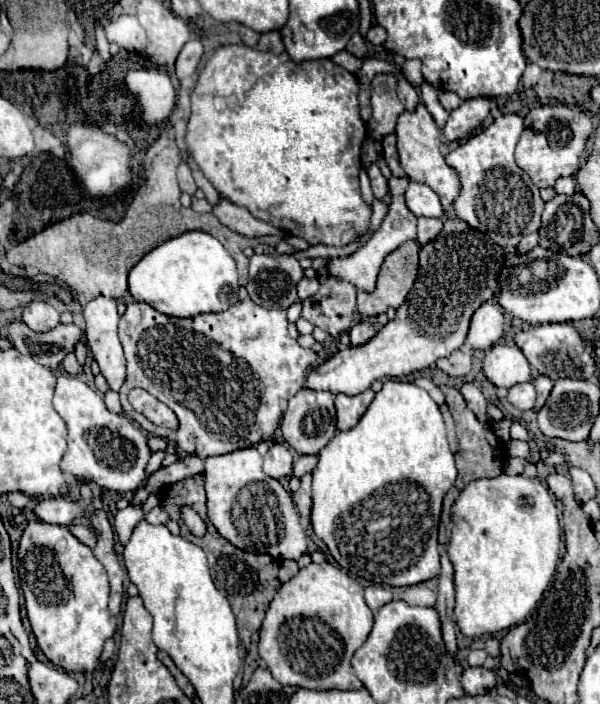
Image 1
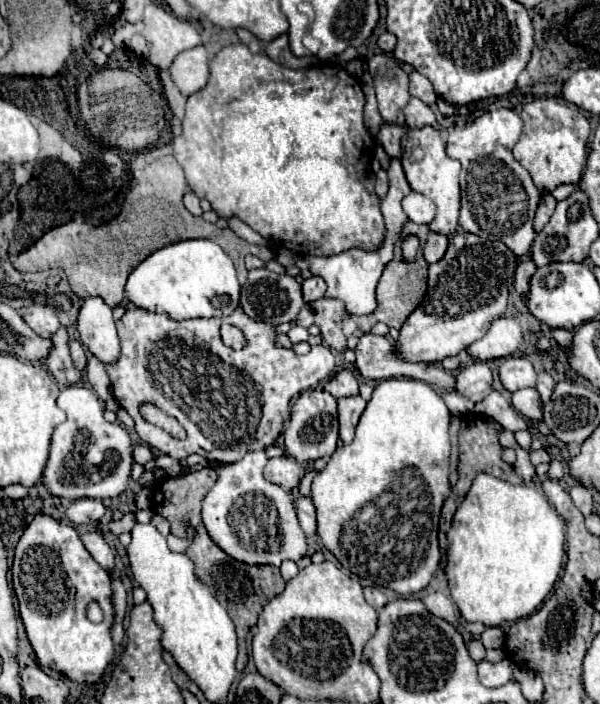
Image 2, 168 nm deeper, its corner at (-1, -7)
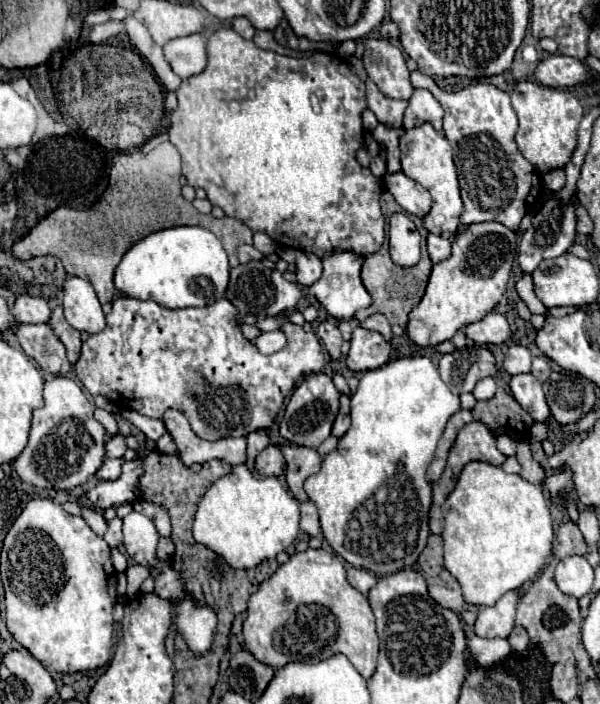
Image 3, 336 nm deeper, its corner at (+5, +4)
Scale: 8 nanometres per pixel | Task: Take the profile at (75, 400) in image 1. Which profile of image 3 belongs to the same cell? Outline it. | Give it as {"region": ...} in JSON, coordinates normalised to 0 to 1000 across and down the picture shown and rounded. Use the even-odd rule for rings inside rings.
{"region":[[[87,536],[73,547],[73,578],[57,581],[47,632],[20,655],[40,686],[67,695],[123,695],[157,678],[173,655],[173,607],[157,595],[157,575],[137,550],[113,536]]]}

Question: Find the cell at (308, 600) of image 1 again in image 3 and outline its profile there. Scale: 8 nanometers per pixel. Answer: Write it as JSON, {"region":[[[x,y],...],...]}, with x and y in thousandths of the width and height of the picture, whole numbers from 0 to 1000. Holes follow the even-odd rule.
{"region":[[[510,780],[507,786],[490,786],[490,788],[480,794],[480,800],[467,803],[463,811],[460,811],[450,822],[443,822],[443,825],[433,828],[430,839],[427,839],[423,845],[417,845],[417,851],[413,851],[413,865],[410,865],[410,879],[407,879],[407,911],[410,911],[410,922],[413,922],[430,939],[437,939],[437,942],[443,942],[443,945],[450,945],[450,947],[457,947],[457,950],[473,947],[473,945],[483,942],[483,939],[530,942],[530,939],[547,936],[547,933],[557,930],[557,928],[573,928],[573,930],[583,936],[583,942],[597,950],[597,956],[600,956],[607,964],[613,964],[613,962],[620,962],[620,956],[623,956],[623,950],[627,950],[627,936],[630,936],[630,902],[627,902],[627,893],[623,893],[623,871],[620,871],[620,865],[617,865],[617,857],[613,857],[613,851],[610,851],[600,839],[593,839],[593,837],[577,825],[577,805],[573,805],[573,797],[570,797],[560,786],[550,786],[550,783],[540,783],[540,780]]]}

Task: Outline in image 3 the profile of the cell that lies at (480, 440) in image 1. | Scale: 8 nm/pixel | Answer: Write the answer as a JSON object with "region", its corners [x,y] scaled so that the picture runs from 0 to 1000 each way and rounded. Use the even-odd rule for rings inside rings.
{"region":[[[787,598],[787,601],[773,604],[773,607],[767,609],[767,615],[763,615],[763,621],[760,621],[760,626],[757,626],[757,632],[753,632],[753,638],[750,638],[747,661],[743,661],[737,678],[720,686],[717,754],[720,754],[720,757],[737,757],[737,737],[740,737],[740,734],[737,734],[737,717],[740,717],[743,706],[750,703],[750,697],[757,695],[757,689],[760,689],[760,683],[763,683],[763,675],[767,675],[767,669],[770,669],[770,663],[773,663],[777,658],[783,658],[783,655],[810,655],[810,658],[817,658],[817,661],[837,661],[840,652],[843,652],[843,649],[827,638],[827,624],[823,624],[823,618],[817,615],[817,609],[813,609],[807,601]]]}

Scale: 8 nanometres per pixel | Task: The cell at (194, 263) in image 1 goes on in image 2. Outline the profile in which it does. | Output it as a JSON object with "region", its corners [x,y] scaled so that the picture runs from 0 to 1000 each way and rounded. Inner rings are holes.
{"region":[[[303,341],[250,361],[217,392],[210,423],[247,443],[273,443],[287,455],[383,449],[400,432],[400,403],[380,361],[357,341]]]}

